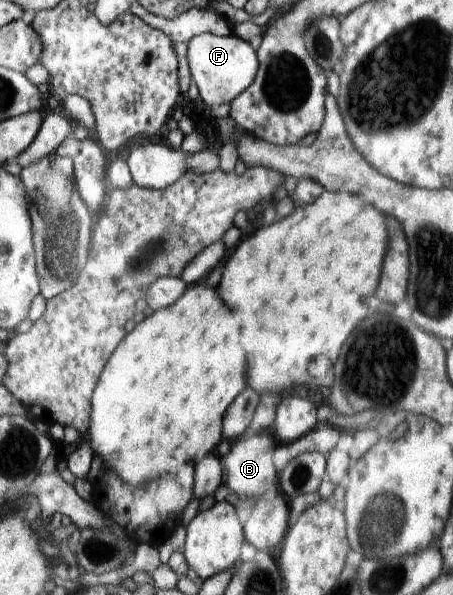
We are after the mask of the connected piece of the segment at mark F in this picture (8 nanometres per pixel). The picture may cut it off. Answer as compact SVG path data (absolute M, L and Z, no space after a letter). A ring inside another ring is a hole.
M235 33L228 36L197 34L188 43L187 56L192 79L197 84L200 96L213 109L217 109L223 103L230 104L235 101L241 93L252 85L256 79L257 70L260 69L256 49L237 37Z

